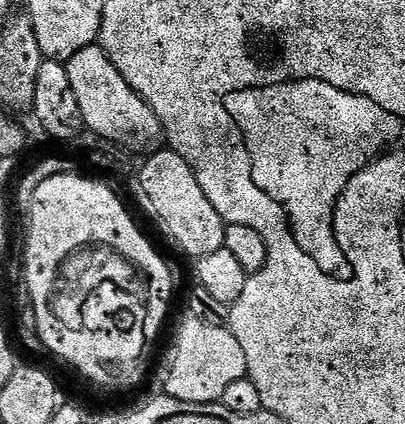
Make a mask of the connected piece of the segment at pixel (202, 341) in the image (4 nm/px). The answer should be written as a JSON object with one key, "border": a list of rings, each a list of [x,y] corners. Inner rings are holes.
{"border":[[[191,317],[185,318],[176,335],[176,348],[168,363],[168,376],[164,379],[163,394],[182,402],[219,404],[222,393],[233,381],[245,378],[248,373],[246,353],[238,345],[238,337],[227,327],[206,325]]]}

